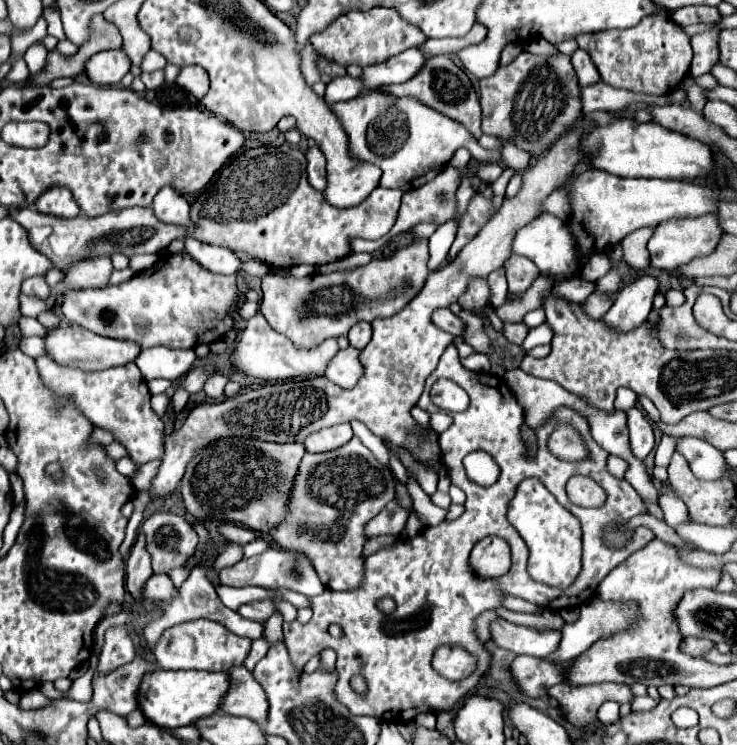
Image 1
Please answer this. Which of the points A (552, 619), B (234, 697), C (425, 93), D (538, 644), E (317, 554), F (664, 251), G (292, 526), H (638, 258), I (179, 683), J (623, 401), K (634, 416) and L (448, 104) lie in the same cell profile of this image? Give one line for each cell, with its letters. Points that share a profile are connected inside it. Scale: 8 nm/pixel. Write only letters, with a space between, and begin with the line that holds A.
A
B
C L
D
E G
F
H
I
J
K

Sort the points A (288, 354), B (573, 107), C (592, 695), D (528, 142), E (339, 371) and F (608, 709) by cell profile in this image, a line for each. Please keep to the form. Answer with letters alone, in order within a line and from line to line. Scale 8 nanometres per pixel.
A
B D
C
E
F

